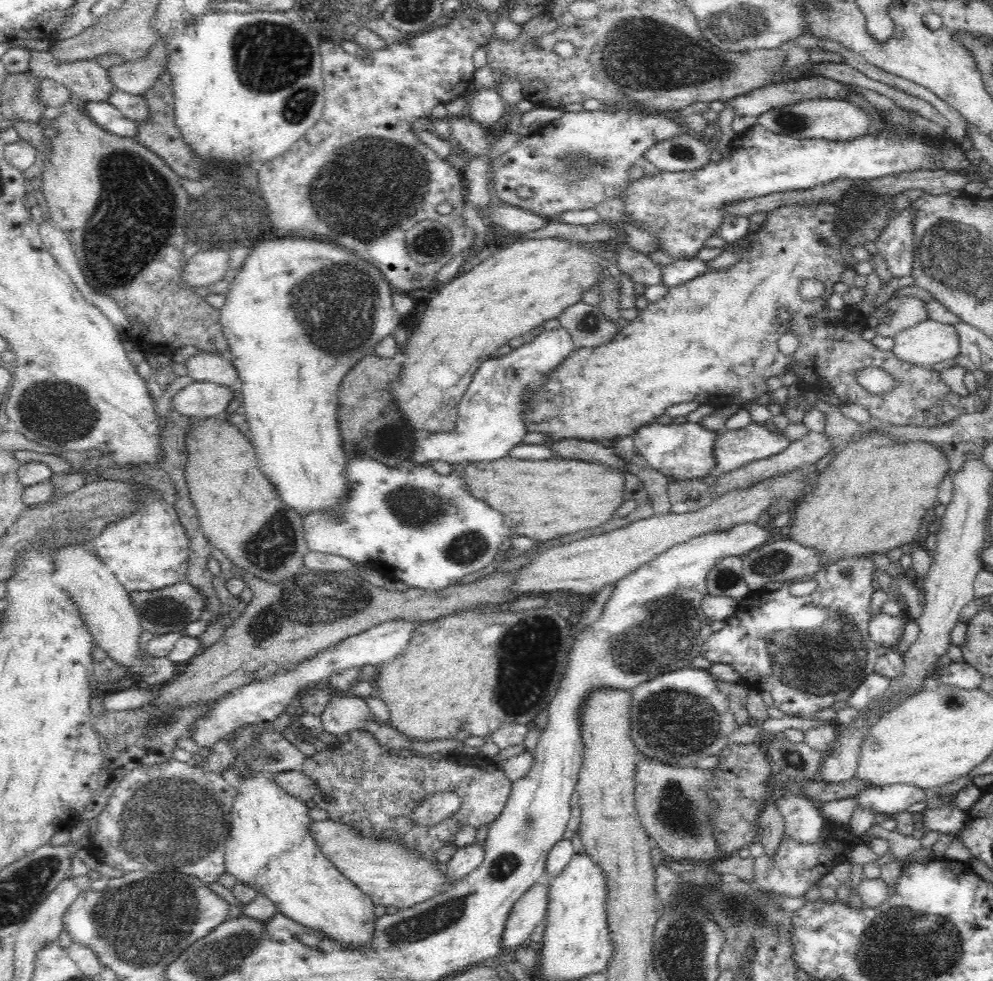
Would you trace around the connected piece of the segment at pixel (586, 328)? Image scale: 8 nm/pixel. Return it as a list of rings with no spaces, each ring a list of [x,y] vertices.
[[[576,302],[564,310],[558,318],[560,326],[564,327],[572,342],[579,347],[596,347],[612,340],[620,326],[604,317],[598,306]]]

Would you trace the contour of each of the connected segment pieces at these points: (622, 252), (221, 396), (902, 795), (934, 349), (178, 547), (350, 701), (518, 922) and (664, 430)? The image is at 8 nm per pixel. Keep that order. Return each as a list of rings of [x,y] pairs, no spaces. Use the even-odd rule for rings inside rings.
[[[622,242],[614,251],[617,270],[621,274],[628,275],[628,279],[635,284],[652,286],[660,283],[661,264],[656,263],[650,257],[652,252],[642,252],[633,249]]]
[[[194,381],[171,397],[170,409],[198,419],[221,417],[230,400],[231,387]]]
[[[886,784],[862,790],[856,801],[858,806],[867,806],[875,812],[891,816],[904,812],[909,806],[922,802],[927,798],[927,792],[914,784]]]
[[[925,319],[893,336],[892,353],[918,366],[950,360],[959,354],[959,338],[954,325]]]
[[[146,493],[140,495],[139,500],[142,503],[140,510],[120,522],[106,525],[93,541],[98,558],[112,570],[127,593],[150,592],[176,585],[185,581],[188,571],[189,539],[170,499]]]
[[[330,693],[331,699],[320,714],[322,730],[345,736],[350,731],[374,729],[378,725],[363,697]]]
[[[536,883],[516,900],[504,922],[504,932],[500,934],[502,950],[514,951],[520,945],[529,944],[530,934],[547,914],[548,903],[548,886]]]
[[[688,422],[681,424],[650,423],[637,428],[633,434],[635,450],[640,453],[646,462],[658,470],[660,474],[671,480],[686,480],[706,476],[714,466],[714,436],[719,431],[706,430],[700,423]]]

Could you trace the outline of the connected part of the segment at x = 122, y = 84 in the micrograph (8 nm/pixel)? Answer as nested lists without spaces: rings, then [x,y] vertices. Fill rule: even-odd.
[[[158,41],[152,46],[152,52],[144,60],[138,62],[125,62],[120,66],[106,69],[111,84],[132,95],[142,95],[151,88],[163,69],[167,67],[165,42]]]

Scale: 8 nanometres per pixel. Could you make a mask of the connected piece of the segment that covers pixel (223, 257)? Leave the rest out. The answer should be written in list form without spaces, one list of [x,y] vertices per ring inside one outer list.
[[[216,248],[197,252],[183,268],[182,280],[192,286],[210,286],[224,278],[229,269],[231,249]]]

